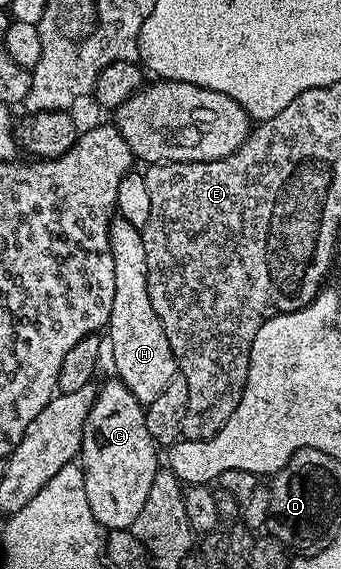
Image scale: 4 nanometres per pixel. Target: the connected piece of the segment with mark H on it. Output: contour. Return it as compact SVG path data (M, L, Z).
M114 218L109 224L109 240L115 261L115 302L107 328L107 351L113 354L116 378L142 405L148 405L178 375L177 362L171 353L171 341L163 333L163 321L159 321L147 293L147 253L143 253L141 228Z

